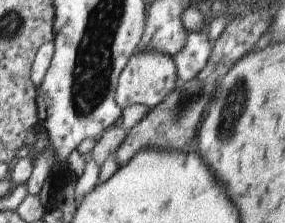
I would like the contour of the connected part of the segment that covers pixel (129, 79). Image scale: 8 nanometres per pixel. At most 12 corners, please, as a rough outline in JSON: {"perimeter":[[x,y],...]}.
{"perimeter":[[139,49],[115,101],[154,108],[178,85],[171,55]]}

